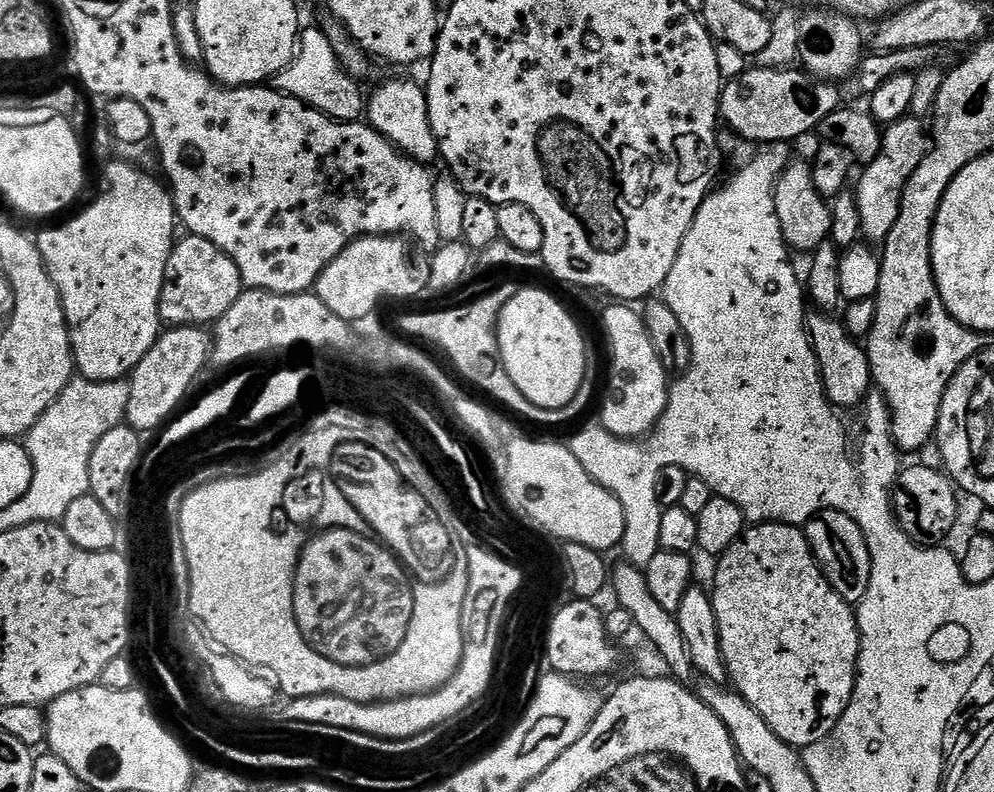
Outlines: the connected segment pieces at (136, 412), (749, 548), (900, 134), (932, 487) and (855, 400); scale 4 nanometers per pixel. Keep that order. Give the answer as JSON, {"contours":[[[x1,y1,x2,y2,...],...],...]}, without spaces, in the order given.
{"contours":[[[172,326,161,331,154,346,150,346,146,358,142,358,142,362,138,362,138,366,130,374,130,406,126,406,124,415,127,427,147,434,155,428,163,429,173,419,174,413,181,407,179,404,187,398,192,383,199,378,205,364,207,366,209,363,213,339,208,332,204,332,207,331,200,326]],[[773,522,745,527,744,533,719,557,716,568,716,577,710,583,710,595,714,614,718,618,718,638,722,646,722,658,728,667,728,680,731,687,740,693,762,718,766,718,766,726,778,734,782,742,791,744,797,750,809,748,814,742,825,740,833,730,836,723,842,718,846,706,850,706,850,698,856,694,856,667,862,661,862,628,858,623,858,616,854,613,853,605,848,604,832,587,816,558,812,554,812,547,808,544,807,535,797,525]],[[911,114,895,120,883,129,882,146,878,150,878,158,863,165,864,173,860,181,854,185,858,202,858,218,860,219,860,235,865,241,882,242,894,230,894,222,898,222,898,210,902,206,902,194,906,190,906,182,918,170,922,158,926,158,930,147,930,136,926,131,925,121]],[[919,462,901,467,896,477,896,487,890,493,890,508,900,528,915,544,940,546,952,532,956,524,956,515,960,504,956,501,958,489,952,483,951,476,938,468,927,468]],[[812,310,809,316,807,313,806,327,808,341,811,342,816,352,816,361,820,367,820,377,824,383,824,392,828,395,829,404,836,410,841,410,840,408,859,409,874,388,872,367,861,341,849,334,843,319,819,310]]]}

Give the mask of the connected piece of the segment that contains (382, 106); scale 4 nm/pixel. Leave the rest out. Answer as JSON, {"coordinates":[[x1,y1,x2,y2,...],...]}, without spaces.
{"coordinates":[[388,80,384,85,381,86,380,89,377,90,373,96,369,95,366,100,366,120,367,123,373,128,374,131,382,133,388,141,391,142,393,146,399,148,401,152,404,153,405,156,412,157,413,160,416,160,419,164,423,164,425,166,431,165,431,160,434,161,438,156,438,149,436,147,436,139,434,138,434,130,430,126,430,114,428,113,428,94,427,91,423,87,420,88,415,84,412,80]]}

